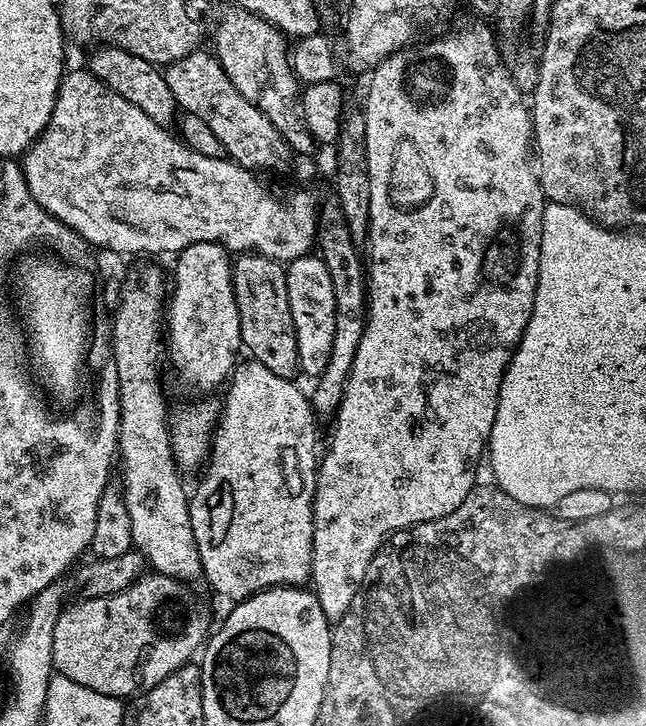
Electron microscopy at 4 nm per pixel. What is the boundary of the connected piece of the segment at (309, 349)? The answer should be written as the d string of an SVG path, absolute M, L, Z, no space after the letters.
M309 254L286 264L286 294L290 298L290 314L294 318L294 330L298 338L298 362L300 372L309 378L320 376L330 362L330 346L334 346L334 286L330 283L330 270L319 255Z

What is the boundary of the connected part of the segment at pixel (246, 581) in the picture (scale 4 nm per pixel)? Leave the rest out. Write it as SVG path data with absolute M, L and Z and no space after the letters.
M248 358L245 361L245 364L244 361L237 363L230 377L230 383L227 385L228 393L225 394L224 400L222 399L219 423L216 425L212 439L211 455L206 463L208 473L197 482L196 493L194 491L191 493L188 506L194 542L198 546L199 560L203 564L203 577L220 595L232 600L231 602L239 602L273 586L299 587L305 585L311 579L312 573L312 535L314 534L312 503L316 493L318 467L318 451L316 452L316 419L318 416L313 409L311 399L296 385L295 379L278 378L278 374L266 370L266 366L262 366L262 362L257 360Z

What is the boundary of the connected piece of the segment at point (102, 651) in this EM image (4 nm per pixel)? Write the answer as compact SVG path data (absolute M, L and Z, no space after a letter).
M144 574L140 579L133 581L131 586L108 597L90 597L81 599L80 604L65 607L61 612L58 622L54 626L54 654L52 663L55 671L61 676L70 678L78 682L78 686L86 686L90 690L98 690L98 694L110 694L121 698L132 698L141 692L148 692L158 682L165 680L167 676L172 676L180 669L183 664L189 663L193 659L192 655L199 653L205 647L206 641L210 636L210 627L208 628L208 612L204 609L204 604L191 592L189 585L182 580L175 580L169 576L159 574Z

